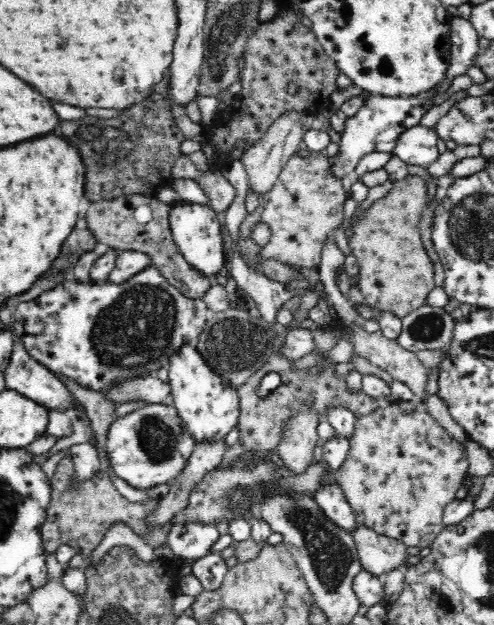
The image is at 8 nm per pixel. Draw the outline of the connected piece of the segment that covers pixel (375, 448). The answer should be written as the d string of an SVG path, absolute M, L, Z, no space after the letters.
M414 395L411 401L393 400L385 402L370 415L359 417L355 423L356 433L350 441L348 455L342 465L333 470L326 462L313 464L300 475L285 475L256 482L253 486L236 484L225 495L225 507L240 518L250 513L250 506L267 501L268 497L305 495L314 498L324 485L335 485L350 504L359 525L371 529L378 535L402 540L408 547L430 547L444 529L444 509L463 492L464 481L468 476L468 461L465 442L456 440L440 421L428 412L427 402Z

